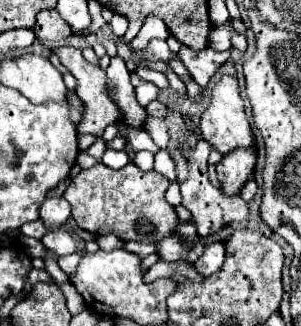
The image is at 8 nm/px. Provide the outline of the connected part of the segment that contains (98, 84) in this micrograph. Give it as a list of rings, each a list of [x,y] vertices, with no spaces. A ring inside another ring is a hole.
[[[59,46],[59,48],[53,48],[51,50],[53,54],[57,54],[57,58],[61,60],[61,64],[77,78],[77,96],[83,100],[85,104],[85,112],[83,112],[83,120],[77,124],[77,132],[79,134],[93,134],[93,136],[101,136],[103,130],[113,124],[113,122],[119,122],[121,120],[121,114],[119,114],[119,108],[115,106],[115,102],[109,98],[107,94],[107,80],[105,80],[105,72],[99,68],[99,66],[93,66],[89,64],[81,50],[77,48],[69,48],[69,46]]]

